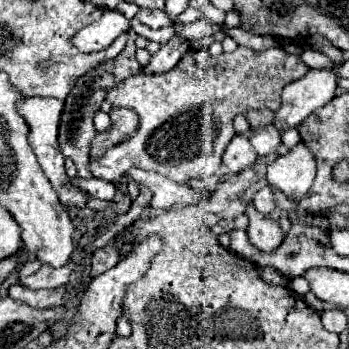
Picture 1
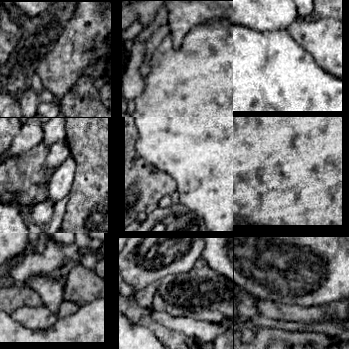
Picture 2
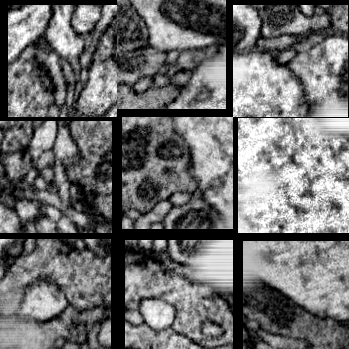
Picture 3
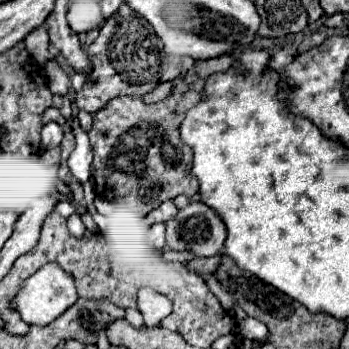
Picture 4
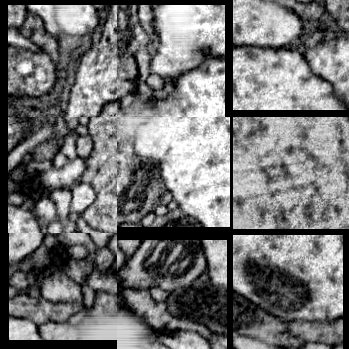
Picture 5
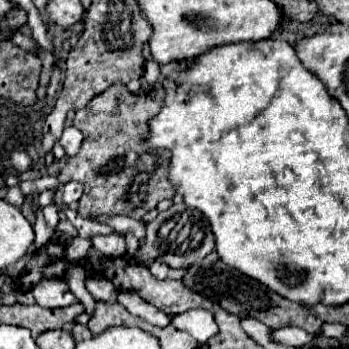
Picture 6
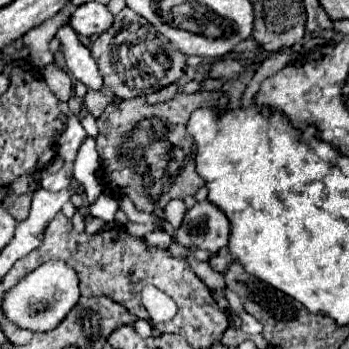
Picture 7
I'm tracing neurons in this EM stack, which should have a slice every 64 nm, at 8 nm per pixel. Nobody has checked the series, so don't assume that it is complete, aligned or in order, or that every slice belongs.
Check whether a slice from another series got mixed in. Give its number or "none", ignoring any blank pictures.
1

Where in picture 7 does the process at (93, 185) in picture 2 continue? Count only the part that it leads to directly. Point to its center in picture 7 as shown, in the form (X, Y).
(149, 146)

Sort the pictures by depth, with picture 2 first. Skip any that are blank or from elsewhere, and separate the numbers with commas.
2, 5, 6, 3, 4, 7

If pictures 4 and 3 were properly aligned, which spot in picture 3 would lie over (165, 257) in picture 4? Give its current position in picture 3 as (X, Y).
(174, 264)

